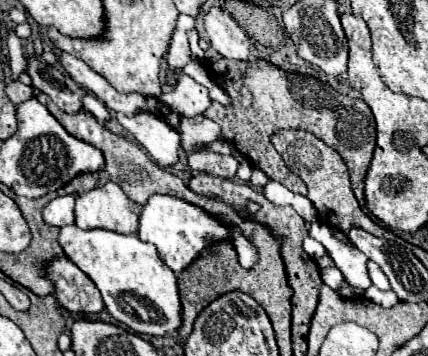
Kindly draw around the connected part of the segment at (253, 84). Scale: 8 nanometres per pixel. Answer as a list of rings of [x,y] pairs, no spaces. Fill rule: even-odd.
[[[220,57],[216,61],[206,59],[206,65],[210,67],[212,77],[216,77],[216,83],[230,97],[230,105],[212,101],[212,105],[204,113],[208,119],[220,125],[222,129],[220,137],[224,141],[238,147],[238,151],[242,151],[242,155],[246,155],[256,167],[260,167],[272,181],[286,185],[294,193],[306,195],[307,187],[304,181],[300,181],[300,177],[296,177],[284,165],[282,157],[276,153],[274,145],[270,143],[270,135],[276,133],[280,127],[290,127],[290,125],[312,131],[342,155],[342,159],[350,169],[350,179],[356,191],[356,199],[360,201],[362,209],[366,207],[364,177],[368,173],[368,165],[372,161],[376,147],[376,121],[372,109],[364,99],[342,95],[336,89],[332,89],[328,83],[322,83],[314,77],[282,71],[280,67],[272,65],[266,59],[254,59],[242,63]]]

